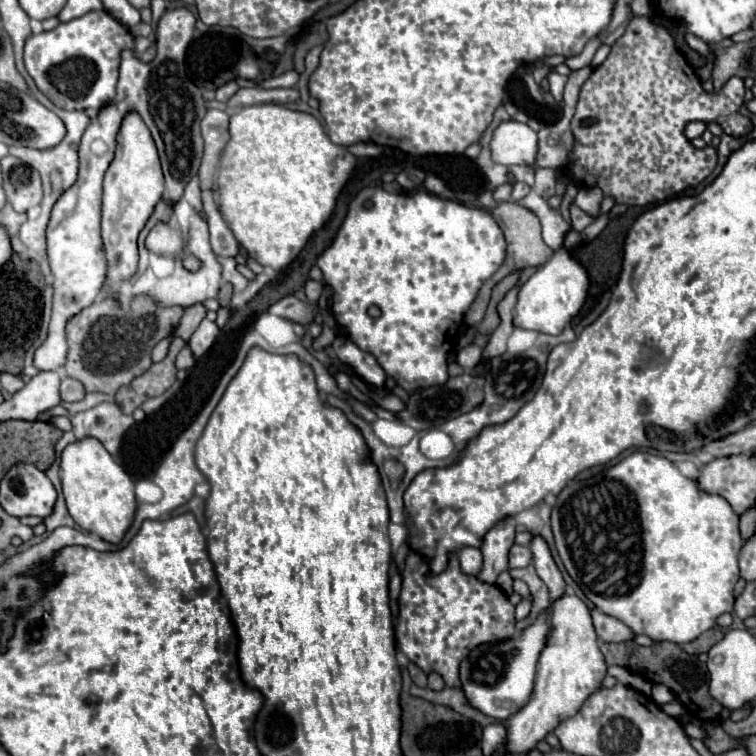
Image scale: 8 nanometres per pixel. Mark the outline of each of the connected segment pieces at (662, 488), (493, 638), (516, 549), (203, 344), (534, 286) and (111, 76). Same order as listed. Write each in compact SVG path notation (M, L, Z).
M632 452L630 456L626 456L624 460L620 460L618 464L614 464L612 468L604 470L598 476L592 476L582 482L570 482L560 492L558 502L552 508L552 534L556 540L558 554L566 566L568 574L582 588L586 598L592 600L596 604L596 608L602 610L604 614L610 614L612 618L626 622L626 626L630 626L630 630L634 630L634 634L646 634L652 640L668 640L668 642L684 644L684 642L698 638L702 632L710 630L716 624L720 614L732 612L732 604L734 604L732 590L740 578L738 576L738 552L744 544L744 540L740 538L740 530L738 530L738 516L734 514L734 510L730 508L730 504L724 498L698 490L696 482L692 478L682 476L678 472L678 468L664 456Z
M416 550L410 552L406 558L404 570L402 570L402 588L398 596L398 618L396 618L396 644L398 648L408 656L410 662L414 662L418 668L424 670L424 674L438 672L446 688L460 688L460 662L480 644L494 644L512 638L516 632L516 620L514 620L514 606L510 604L508 596L494 584L486 584L478 580L476 576L468 576L460 570L460 562L456 554L450 554L448 568L440 574L430 572L428 560L418 554Z
M514 544L510 548L510 562L508 562L508 568L524 568L532 562L532 552L528 546L520 546L520 544Z
M204 318L204 320L200 322L200 326L196 328L196 332L192 334L192 338L190 338L192 354L194 354L196 358L200 358L200 356L214 344L214 340L216 340L218 334L220 334L220 328L216 326L216 322Z
M558 250L530 280L522 284L516 302L514 324L544 334L560 334L564 326L580 312L588 294L588 286L590 280L586 270L582 270L582 264L574 262L566 250Z
M98 10L62 22L54 30L32 34L24 46L24 64L40 92L44 92L58 108L100 110L116 96L114 86L118 82L118 66L124 50L136 54L134 36L106 10Z

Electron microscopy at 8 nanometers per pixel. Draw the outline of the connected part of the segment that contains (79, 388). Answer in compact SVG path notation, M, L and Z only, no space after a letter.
M64 378L62 380L62 386L60 386L60 396L64 402L76 402L76 400L82 400L84 398L84 386L74 380L74 378Z

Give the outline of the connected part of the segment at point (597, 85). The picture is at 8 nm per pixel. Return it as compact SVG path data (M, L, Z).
M634 16L624 36L612 46L608 58L598 68L594 68L590 78L580 88L576 112L570 122L574 148L568 154L564 172L578 188L600 188L604 196L614 198L618 204L648 206L670 200L686 188L698 186L716 166L716 150L694 148L692 142L684 136L686 124L692 120L714 120L720 122L726 134L742 136L750 132L750 120L738 112L744 104L744 94L746 86L742 78L730 78L720 94L706 94L686 58L676 50L674 40L666 28L656 26L644 16Z

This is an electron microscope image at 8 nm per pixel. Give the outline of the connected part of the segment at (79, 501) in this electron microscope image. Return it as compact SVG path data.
M82 438L68 444L60 454L60 482L70 516L80 528L94 532L114 544L122 540L124 532L134 520L134 482L124 468L112 460L102 442L94 442L94 438Z

